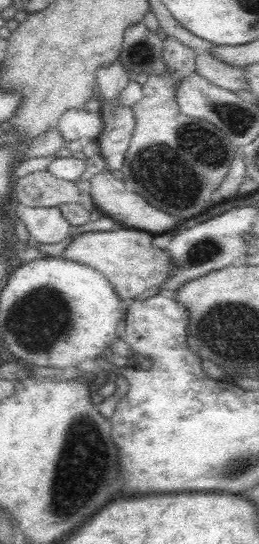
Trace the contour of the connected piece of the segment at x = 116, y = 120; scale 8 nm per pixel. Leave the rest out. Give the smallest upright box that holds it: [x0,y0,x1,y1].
[98,104,136,172]

